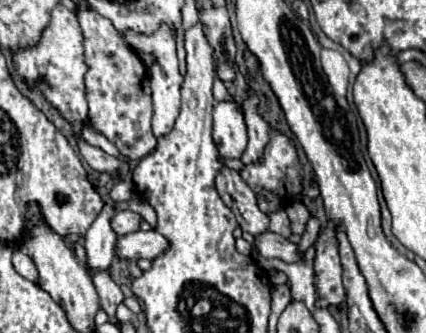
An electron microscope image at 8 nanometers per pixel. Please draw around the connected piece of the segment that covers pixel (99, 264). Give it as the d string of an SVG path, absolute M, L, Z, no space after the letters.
M105 197L103 201L105 201L105 207L89 227L83 241L83 247L87 251L85 269L89 277L95 277L99 271L109 271L113 261L113 249L117 243L117 235L109 225L109 213L115 213L115 209L111 207L111 197Z

